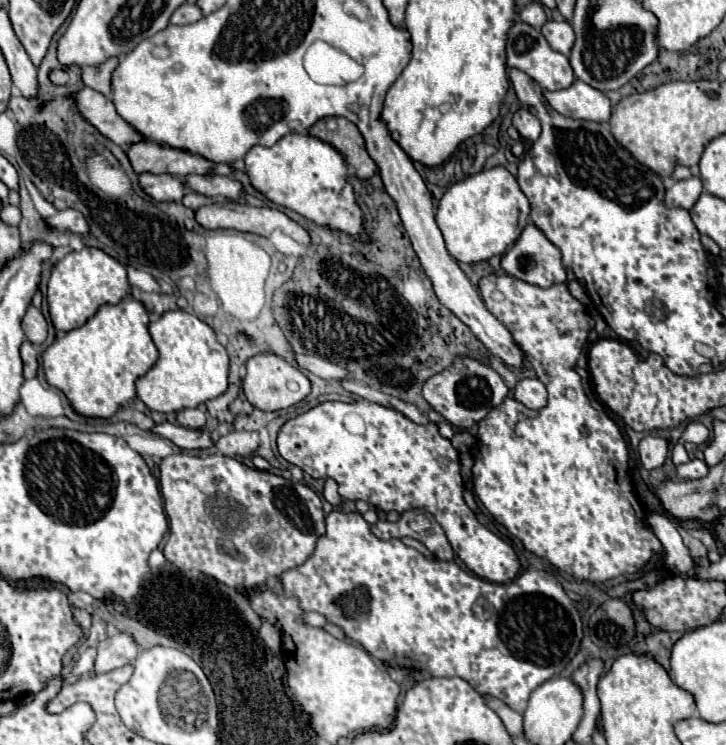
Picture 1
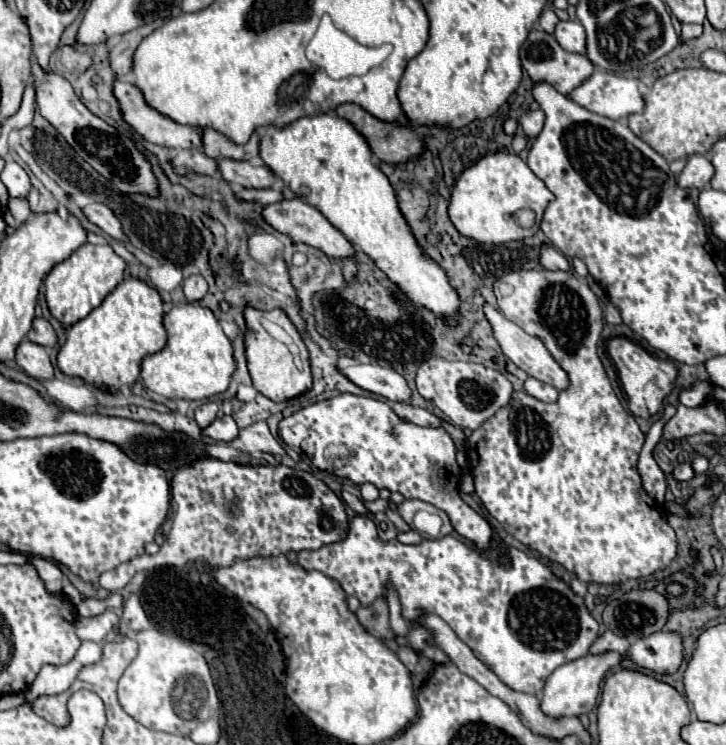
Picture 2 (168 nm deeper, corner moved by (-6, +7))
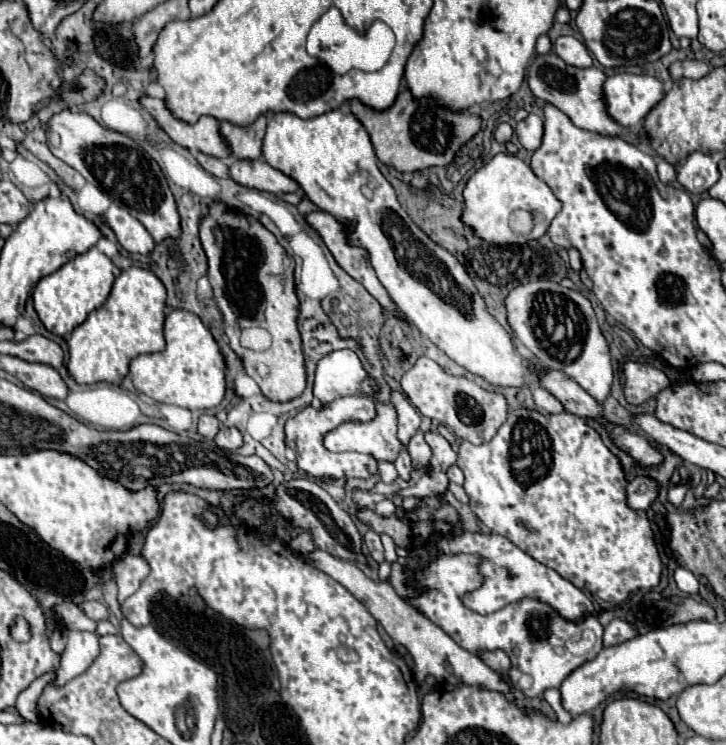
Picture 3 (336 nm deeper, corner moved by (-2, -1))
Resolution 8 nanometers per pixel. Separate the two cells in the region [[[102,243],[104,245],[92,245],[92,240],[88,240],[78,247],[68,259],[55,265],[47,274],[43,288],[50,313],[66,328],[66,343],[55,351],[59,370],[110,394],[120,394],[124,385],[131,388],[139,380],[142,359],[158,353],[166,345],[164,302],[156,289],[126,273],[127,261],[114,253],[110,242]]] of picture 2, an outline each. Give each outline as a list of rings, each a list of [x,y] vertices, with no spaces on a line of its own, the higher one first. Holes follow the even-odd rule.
[[[88,240],[68,259],[55,265],[43,281],[49,311],[65,328],[87,317],[124,281],[127,261],[114,253],[110,242],[102,243],[104,245],[92,245],[92,240]]]
[[[126,273],[124,281],[106,296],[99,307],[66,328],[66,343],[55,351],[59,370],[110,394],[122,393],[120,389],[124,385],[131,388],[139,380],[142,359],[158,353],[166,345],[163,314],[164,302],[158,291]]]

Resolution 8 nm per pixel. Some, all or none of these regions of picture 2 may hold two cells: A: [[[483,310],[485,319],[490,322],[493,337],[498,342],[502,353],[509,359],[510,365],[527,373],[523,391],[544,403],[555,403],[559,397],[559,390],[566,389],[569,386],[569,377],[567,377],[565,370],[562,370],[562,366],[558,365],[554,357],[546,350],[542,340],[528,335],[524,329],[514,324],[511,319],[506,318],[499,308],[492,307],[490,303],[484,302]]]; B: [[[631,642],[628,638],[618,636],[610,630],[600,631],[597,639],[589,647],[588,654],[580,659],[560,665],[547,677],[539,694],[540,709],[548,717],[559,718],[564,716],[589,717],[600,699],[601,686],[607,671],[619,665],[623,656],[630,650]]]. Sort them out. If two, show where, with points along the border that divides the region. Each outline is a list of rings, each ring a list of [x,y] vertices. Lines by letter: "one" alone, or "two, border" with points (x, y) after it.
A: two, border (527, 376), (534, 376), (547, 384), (551, 384), (558, 390)
B: two, border (588, 654), (612, 650), (622, 656)

